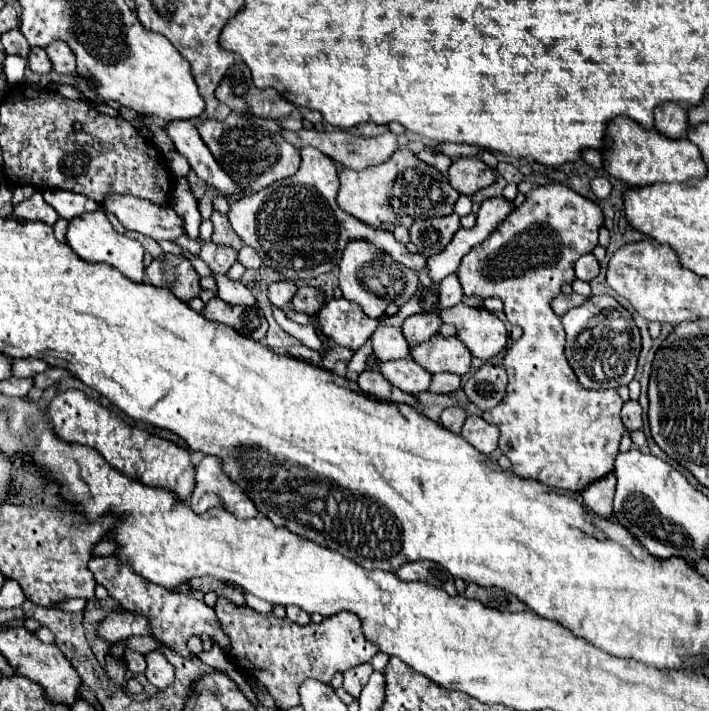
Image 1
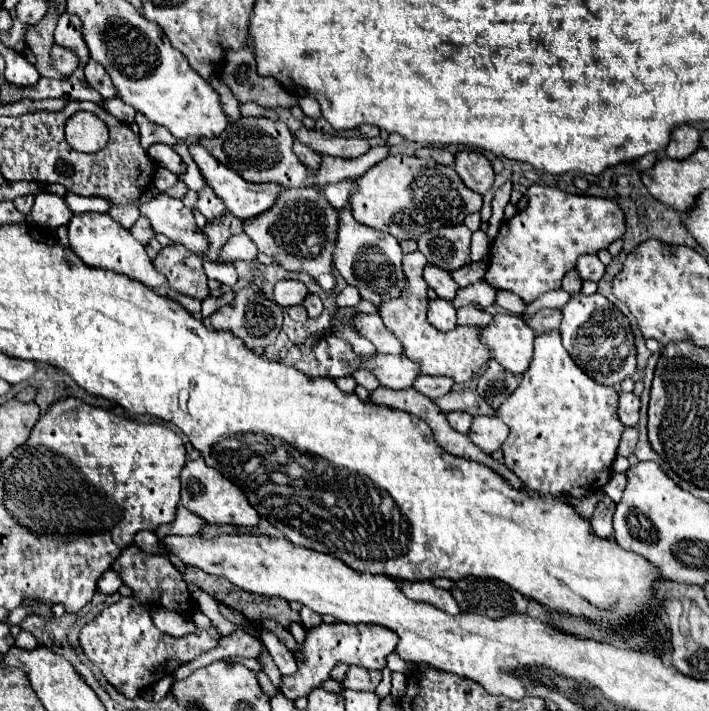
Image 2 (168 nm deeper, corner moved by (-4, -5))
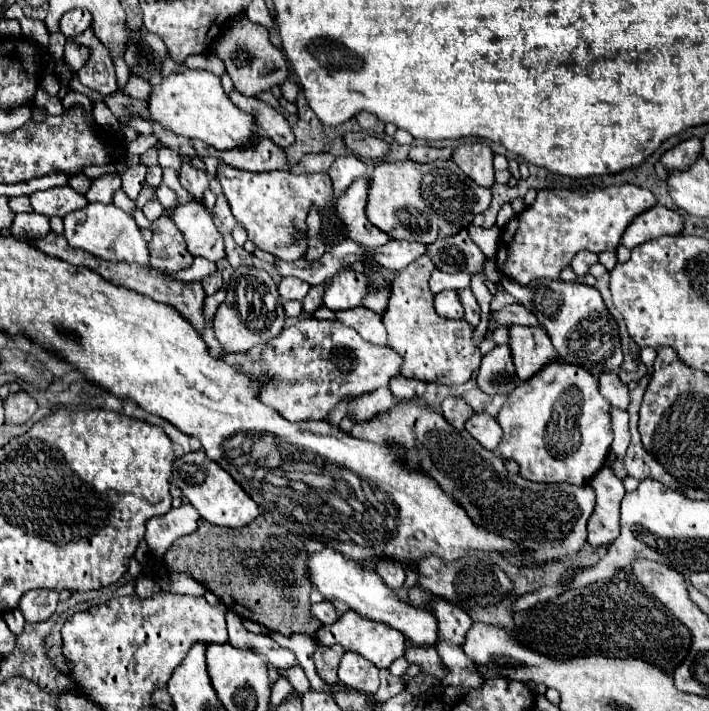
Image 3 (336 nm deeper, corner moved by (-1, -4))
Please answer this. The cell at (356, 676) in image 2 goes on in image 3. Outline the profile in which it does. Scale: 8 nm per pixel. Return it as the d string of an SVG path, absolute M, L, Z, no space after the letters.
M346 651L342 661L340 661L340 669L338 669L338 679L350 687L350 689L366 689L366 691L376 691L378 689L378 667L374 667L368 659L364 659L362 655L354 653L354 651Z

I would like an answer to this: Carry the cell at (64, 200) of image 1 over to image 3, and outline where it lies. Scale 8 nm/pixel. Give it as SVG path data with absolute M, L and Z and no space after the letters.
M110 173L104 175L100 179L94 179L92 187L86 193L88 201L100 201L100 203L112 203L112 195L116 189L120 189L120 175L118 173Z

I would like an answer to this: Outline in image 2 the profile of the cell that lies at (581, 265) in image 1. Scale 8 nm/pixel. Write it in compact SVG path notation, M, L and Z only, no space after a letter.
M585 254L585 256L581 256L581 260L577 260L577 272L581 274L583 280L599 282L603 278L605 266L597 258L597 254Z

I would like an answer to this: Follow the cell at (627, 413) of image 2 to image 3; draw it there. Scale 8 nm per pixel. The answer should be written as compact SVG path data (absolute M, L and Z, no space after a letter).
M604 371L598 375L598 389L602 393L602 397L606 397L610 401L610 405L626 409L630 403L628 397L628 387L620 381L620 377L614 371Z

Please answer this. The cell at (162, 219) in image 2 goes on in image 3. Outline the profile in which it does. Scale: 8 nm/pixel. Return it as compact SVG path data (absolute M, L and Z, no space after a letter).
M196 201L176 207L172 211L172 219L174 219L174 223L178 223L178 229L182 231L184 239L188 243L188 251L194 257L200 255L212 263L226 257L222 233L214 225L210 213L206 209L202 209Z

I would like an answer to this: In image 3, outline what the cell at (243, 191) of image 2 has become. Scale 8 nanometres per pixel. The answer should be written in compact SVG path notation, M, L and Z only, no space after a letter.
M220 165L218 181L222 183L224 195L230 203L234 217L238 219L238 223L246 227L248 239L256 247L272 253L282 261L296 261L306 255L308 251L306 217L310 207L314 205L320 209L322 233L330 229L330 243L336 245L342 239L342 223L340 219L336 219L334 189L328 173L312 173L312 175L294 175L290 171L250 173L228 165Z

